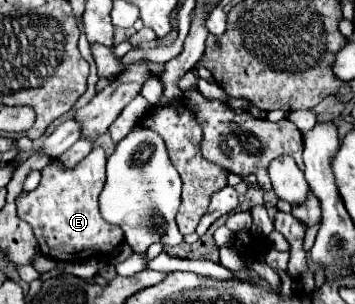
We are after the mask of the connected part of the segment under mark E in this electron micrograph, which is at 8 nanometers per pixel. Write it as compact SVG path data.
M93 147L91 153L75 167L65 167L59 159L51 159L41 169L39 187L17 197L17 215L31 225L43 255L57 261L77 261L99 253L107 255L123 243L121 227L107 223L97 205L97 197L105 183L105 161L107 155L101 147Z

